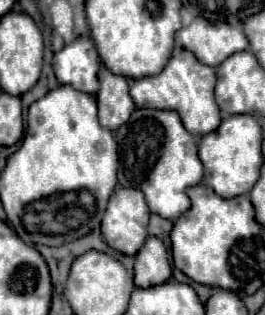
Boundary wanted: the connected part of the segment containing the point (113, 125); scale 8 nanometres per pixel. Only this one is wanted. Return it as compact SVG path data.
M102 68L100 74L100 90L96 94L98 100L98 118L100 126L108 130L118 130L124 122L128 122L132 110L136 108L128 94L128 80L124 76L112 74Z

